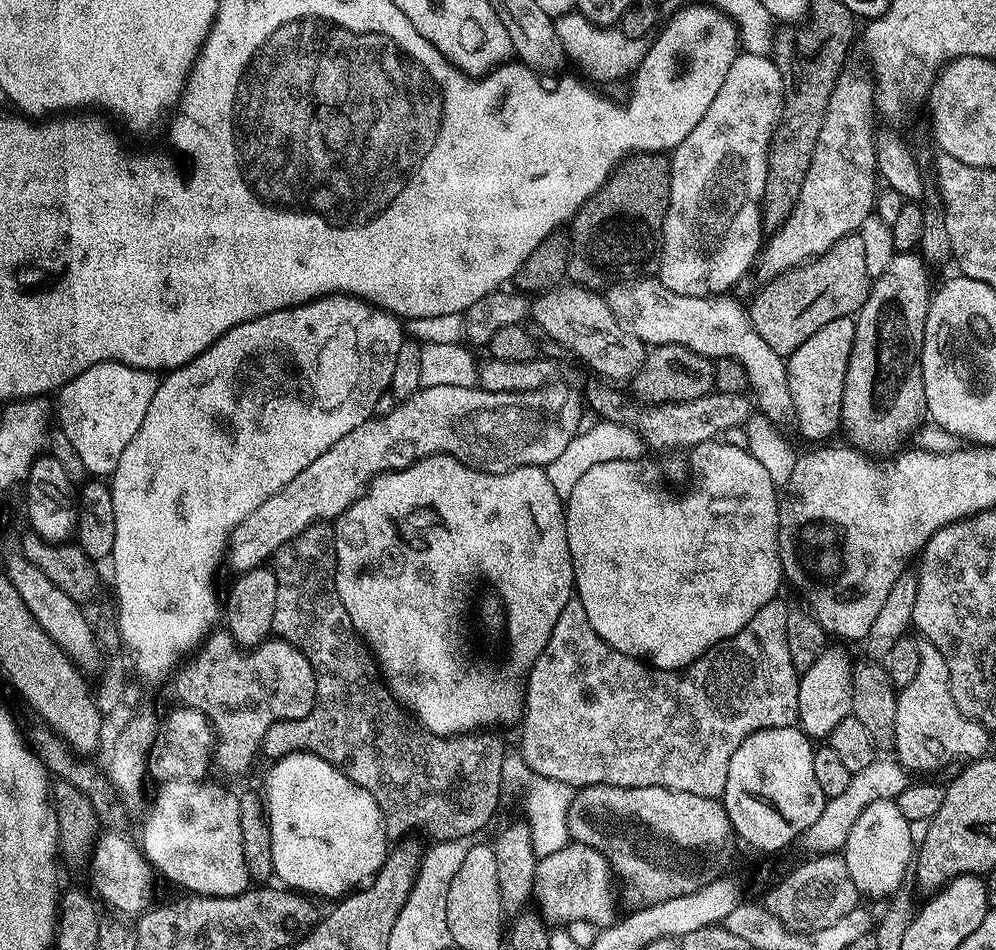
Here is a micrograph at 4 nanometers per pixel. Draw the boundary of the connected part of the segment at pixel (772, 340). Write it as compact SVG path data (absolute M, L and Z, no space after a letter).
M858 234L844 236L814 260L769 281L747 305L748 317L759 336L782 357L798 350L810 334L834 318L855 317L866 302L870 279L866 272L865 243Z

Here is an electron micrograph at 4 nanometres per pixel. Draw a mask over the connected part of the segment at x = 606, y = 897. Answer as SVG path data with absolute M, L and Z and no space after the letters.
M569 842L564 849L536 861L534 898L540 902L538 911L545 920L556 926L590 922L597 930L610 927L618 919L612 878L614 869L607 857L585 844Z

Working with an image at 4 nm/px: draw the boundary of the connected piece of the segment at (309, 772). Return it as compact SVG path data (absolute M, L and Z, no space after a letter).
M295 752L283 756L271 767L264 776L262 800L266 805L268 830L272 835L272 870L275 879L285 889L312 898L340 898L359 889L365 881L375 876L390 851L378 802L374 802L374 798L370 798L370 794L362 790L362 786L343 776L333 764L318 758L312 752Z

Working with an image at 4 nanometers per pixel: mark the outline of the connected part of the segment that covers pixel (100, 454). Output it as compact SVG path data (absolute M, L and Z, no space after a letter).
M108 361L95 364L57 391L59 431L72 443L89 475L106 478L117 468L122 451L142 426L159 381L144 368Z

